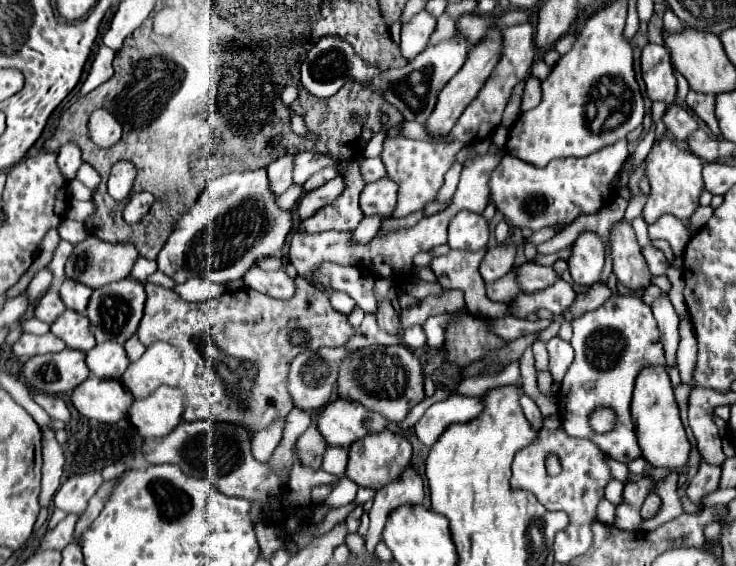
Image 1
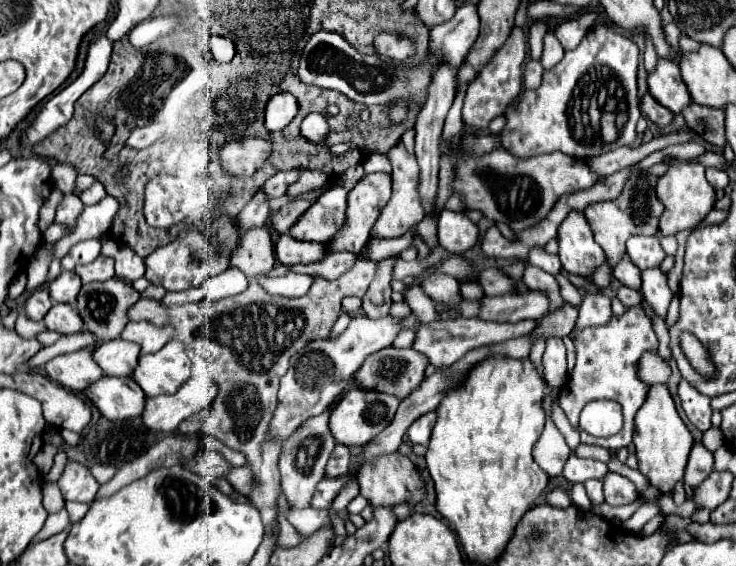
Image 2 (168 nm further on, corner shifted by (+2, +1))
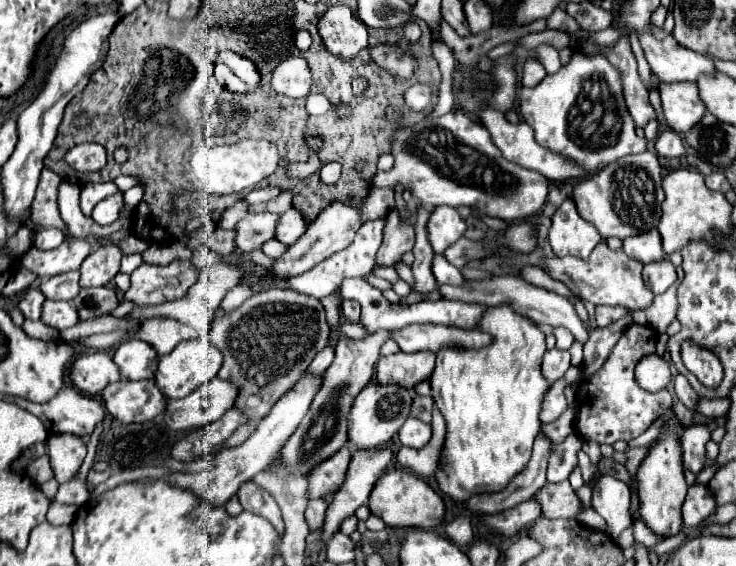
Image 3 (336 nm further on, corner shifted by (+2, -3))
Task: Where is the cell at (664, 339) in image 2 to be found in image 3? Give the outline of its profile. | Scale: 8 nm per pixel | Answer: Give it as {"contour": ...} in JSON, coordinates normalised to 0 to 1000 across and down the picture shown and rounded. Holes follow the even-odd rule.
{"contour":[[[818,424],[799,459],[783,452],[750,452],[739,456],[736,473],[753,491],[769,502],[780,523],[804,537],[826,537],[826,541],[848,541],[853,548],[875,548],[886,537],[889,519],[875,505],[872,495],[872,463],[851,452],[845,442],[829,442]]]}

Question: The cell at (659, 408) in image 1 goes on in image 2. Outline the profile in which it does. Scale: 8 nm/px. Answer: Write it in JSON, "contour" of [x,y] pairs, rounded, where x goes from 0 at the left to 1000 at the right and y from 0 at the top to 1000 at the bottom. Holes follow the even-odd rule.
{"contour":[[[886,678],[880,686],[878,710],[864,731],[864,763],[861,788],[867,806],[867,830],[883,848],[883,855],[894,859],[899,873],[910,869],[921,848],[929,841],[929,827],[935,816],[935,802],[943,788],[940,767],[918,728],[918,714],[908,693],[905,678]]]}

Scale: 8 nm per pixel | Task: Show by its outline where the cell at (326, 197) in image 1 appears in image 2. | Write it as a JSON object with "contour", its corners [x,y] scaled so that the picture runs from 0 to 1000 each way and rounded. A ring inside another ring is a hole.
{"contour":[[[397,353],[389,364],[383,364],[372,382],[370,382],[370,396],[372,406],[380,413],[389,413],[394,399],[399,399],[399,392],[427,360],[427,353]]]}

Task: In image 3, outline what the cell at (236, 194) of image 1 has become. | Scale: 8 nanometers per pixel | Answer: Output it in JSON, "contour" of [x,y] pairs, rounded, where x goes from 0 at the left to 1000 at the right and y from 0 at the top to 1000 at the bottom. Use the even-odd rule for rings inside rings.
{"contour":[[[239,459],[228,470],[193,466],[177,488],[177,509],[168,516],[168,530],[185,541],[207,541],[253,523],[255,509],[264,505],[269,484],[255,459]]]}

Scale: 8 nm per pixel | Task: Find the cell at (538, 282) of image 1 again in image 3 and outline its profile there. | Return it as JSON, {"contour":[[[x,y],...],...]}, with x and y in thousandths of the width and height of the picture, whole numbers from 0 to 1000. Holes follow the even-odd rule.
{"contour":[[[590,449],[590,456],[587,456],[587,484],[590,484],[595,502],[614,502],[614,505],[630,502],[630,491],[628,491],[625,477],[611,470],[611,463],[603,459],[601,449]]]}

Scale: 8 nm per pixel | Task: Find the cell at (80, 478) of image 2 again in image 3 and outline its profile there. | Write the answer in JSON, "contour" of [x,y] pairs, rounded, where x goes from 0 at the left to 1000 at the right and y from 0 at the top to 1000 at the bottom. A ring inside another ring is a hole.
{"contour":[[[68,767],[63,788],[76,848],[87,855],[90,848],[101,845],[117,806],[117,784],[111,774],[101,767]]]}

